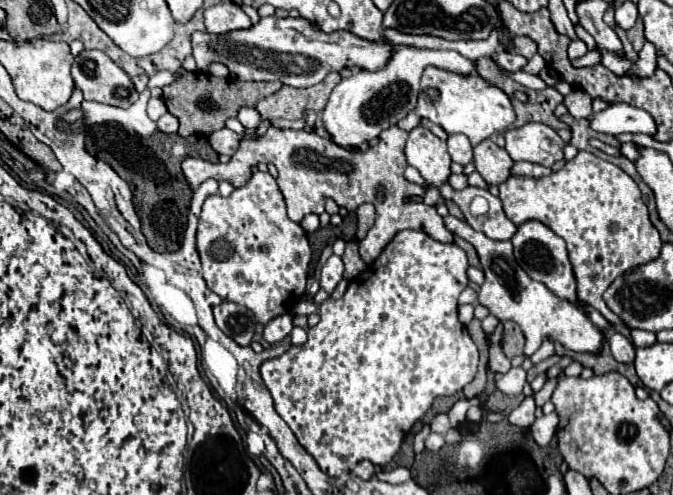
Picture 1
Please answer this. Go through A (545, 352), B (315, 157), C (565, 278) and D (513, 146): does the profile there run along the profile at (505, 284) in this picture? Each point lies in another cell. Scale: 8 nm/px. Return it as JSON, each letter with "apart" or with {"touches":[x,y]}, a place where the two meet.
{"A":{"touches":[541,342]},"B":{"touches":[447,228]},"C":{"touches":[537,280]},"D":"apart"}

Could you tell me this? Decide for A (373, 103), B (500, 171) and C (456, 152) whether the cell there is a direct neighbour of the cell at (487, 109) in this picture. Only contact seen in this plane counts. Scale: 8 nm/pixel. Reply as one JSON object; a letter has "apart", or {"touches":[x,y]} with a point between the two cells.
{"A":{"touches":[420,79]},"B":{"touches":[482,140]},"C":{"touches":[463,134]}}

